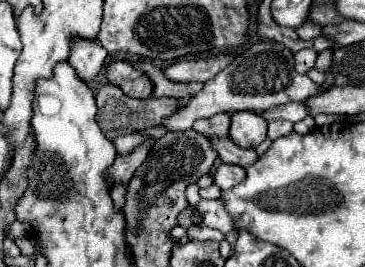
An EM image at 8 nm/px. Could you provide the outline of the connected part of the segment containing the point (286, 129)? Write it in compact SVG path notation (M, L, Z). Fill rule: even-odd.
M271 119L271 121L269 121L269 133L267 133L267 137L269 137L271 141L275 141L275 139L279 139L281 135L287 135L287 133L291 133L291 131L293 131L293 123L291 123L291 121Z

